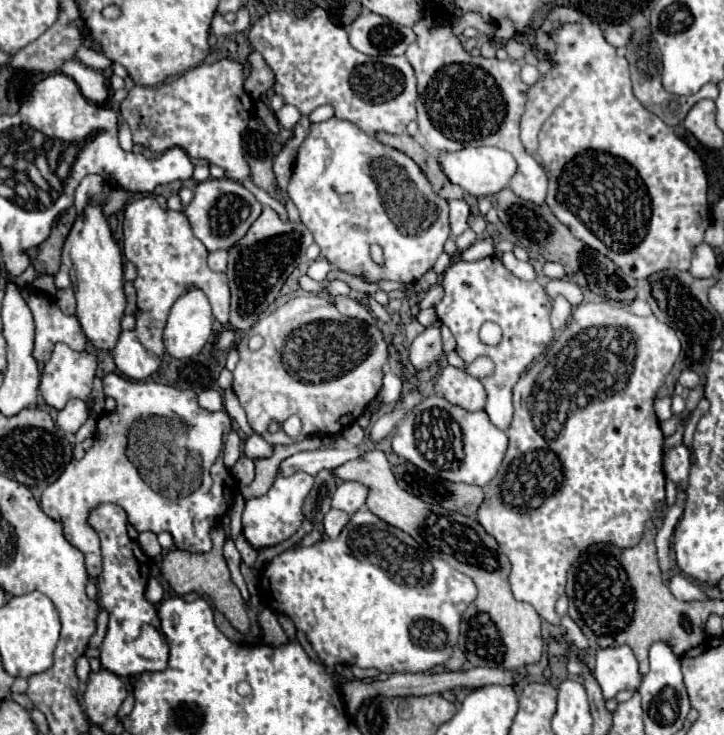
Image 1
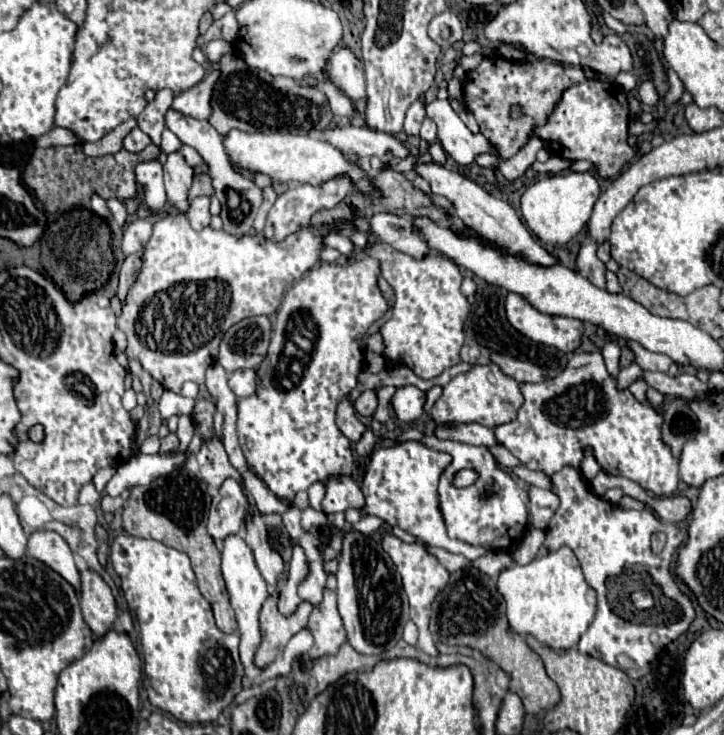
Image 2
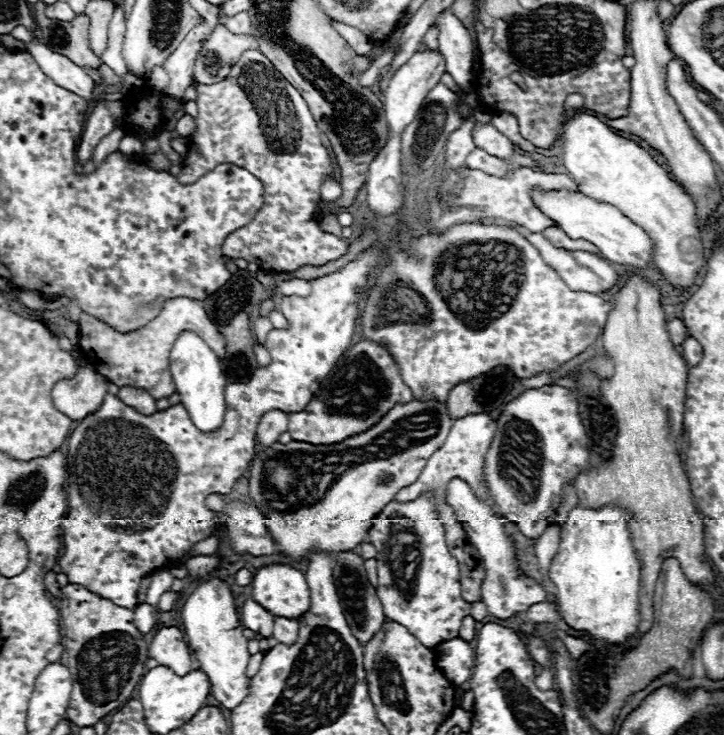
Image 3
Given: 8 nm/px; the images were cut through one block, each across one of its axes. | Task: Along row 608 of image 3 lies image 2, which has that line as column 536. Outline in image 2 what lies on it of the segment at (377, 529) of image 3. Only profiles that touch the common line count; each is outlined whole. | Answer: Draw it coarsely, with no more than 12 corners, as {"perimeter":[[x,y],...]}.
{"perimeter":[[600,352],[522,384],[494,428],[526,468],[580,468],[654,496],[678,488],[662,412],[620,390]]}

